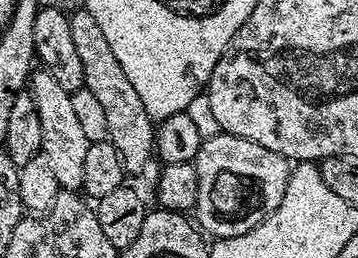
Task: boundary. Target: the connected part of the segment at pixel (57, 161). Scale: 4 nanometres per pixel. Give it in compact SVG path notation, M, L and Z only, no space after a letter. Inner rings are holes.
M38 68L29 78L28 92L33 94L35 111L39 111L39 127L43 130L41 152L47 155L55 179L59 179L62 190L77 191L83 183L83 163L86 162L90 141L82 130L71 104L71 93L63 91L63 86L44 68Z

